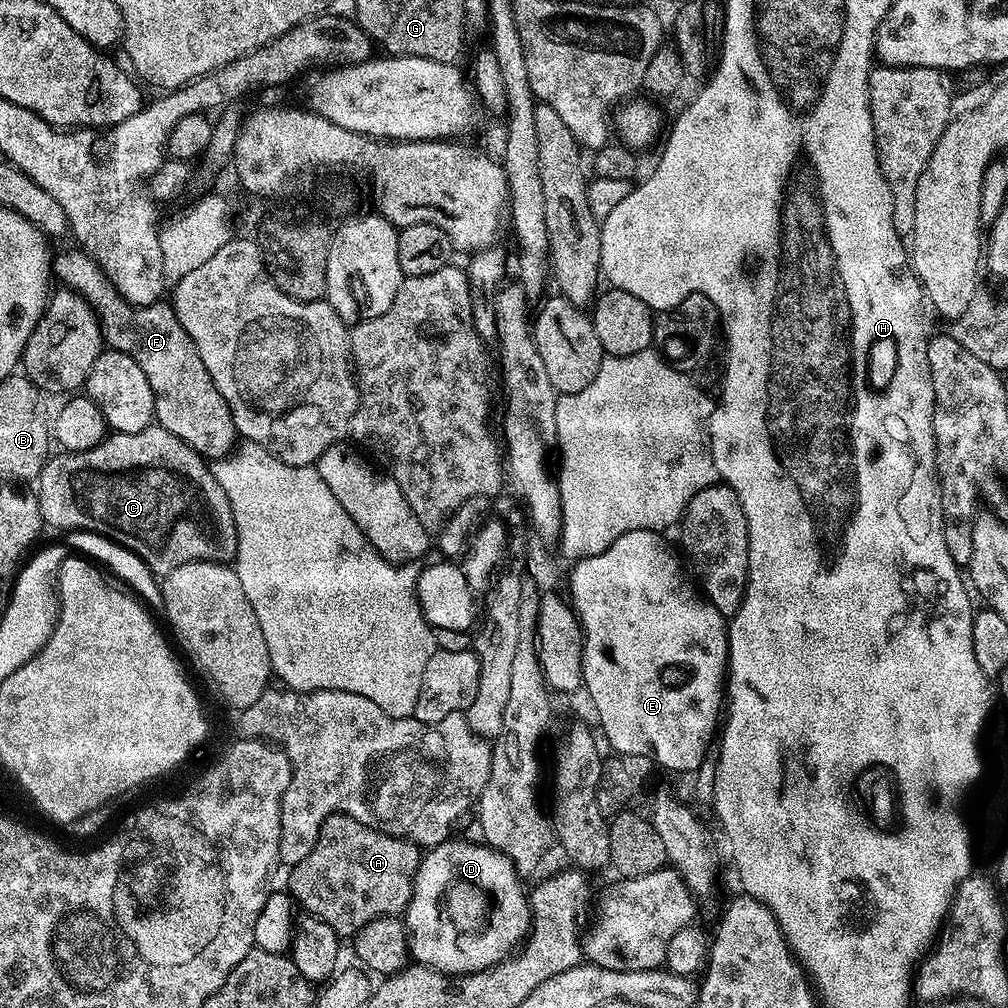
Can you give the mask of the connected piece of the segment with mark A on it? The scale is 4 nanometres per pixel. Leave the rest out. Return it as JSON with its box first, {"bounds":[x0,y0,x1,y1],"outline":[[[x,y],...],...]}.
{"bounds":[287,814,422,938],"outline":[[[337,814],[331,816],[322,826],[318,842],[302,862],[291,865],[287,891],[293,901],[300,904],[305,913],[317,916],[330,926],[341,938],[355,937],[374,918],[379,916],[400,916],[407,909],[416,886],[416,875],[420,872],[422,848],[397,836],[378,831],[353,816]]]}

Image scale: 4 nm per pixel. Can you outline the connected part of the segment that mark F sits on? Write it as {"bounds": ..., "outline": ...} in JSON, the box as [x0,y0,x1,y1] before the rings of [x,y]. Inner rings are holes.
{"bounds":[52,246,238,462],"outline":[[[72,246],[69,252],[64,252],[61,256],[59,253],[53,259],[52,271],[55,279],[61,280],[59,283],[63,287],[71,288],[95,310],[100,320],[105,345],[111,351],[130,354],[130,358],[134,358],[134,362],[142,366],[142,374],[146,374],[146,382],[150,382],[150,390],[156,395],[154,420],[159,427],[170,430],[170,434],[182,438],[182,442],[189,444],[199,456],[209,462],[221,460],[237,447],[238,433],[230,406],[226,398],[222,398],[218,386],[214,386],[214,378],[210,378],[210,370],[206,370],[206,362],[202,362],[202,354],[198,354],[198,346],[194,346],[190,334],[182,330],[182,322],[178,322],[178,314],[173,310],[171,303],[131,304],[118,292],[114,282],[98,266],[96,259],[76,246]]]}

